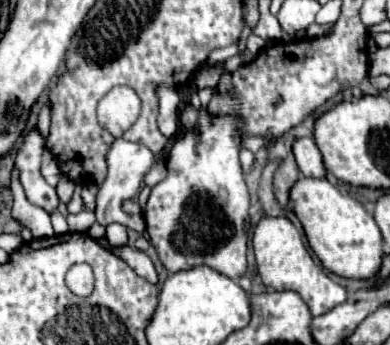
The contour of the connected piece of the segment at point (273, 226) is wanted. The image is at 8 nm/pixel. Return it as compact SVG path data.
M263 216L261 222L255 228L253 234L253 250L257 258L257 270L267 288L273 290L293 290L297 292L303 302L309 306L313 316L325 314L337 304L343 304L347 300L347 290L333 282L321 266L317 266L303 246L303 240L297 232L297 228L287 218L269 218Z

